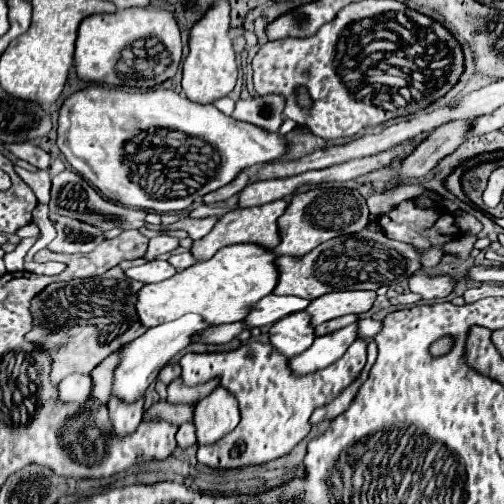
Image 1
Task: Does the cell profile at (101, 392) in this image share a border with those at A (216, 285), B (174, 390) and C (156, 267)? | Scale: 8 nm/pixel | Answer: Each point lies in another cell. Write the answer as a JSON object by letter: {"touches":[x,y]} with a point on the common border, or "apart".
{"A":"apart","B":"apart","C":"apart"}

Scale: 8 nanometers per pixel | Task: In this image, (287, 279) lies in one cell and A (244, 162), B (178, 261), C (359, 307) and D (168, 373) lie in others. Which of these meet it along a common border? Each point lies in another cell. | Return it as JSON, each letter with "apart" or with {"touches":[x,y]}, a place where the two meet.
{"A":"apart","B":"apart","C":{"touches":[346,289]},"D":"apart"}

